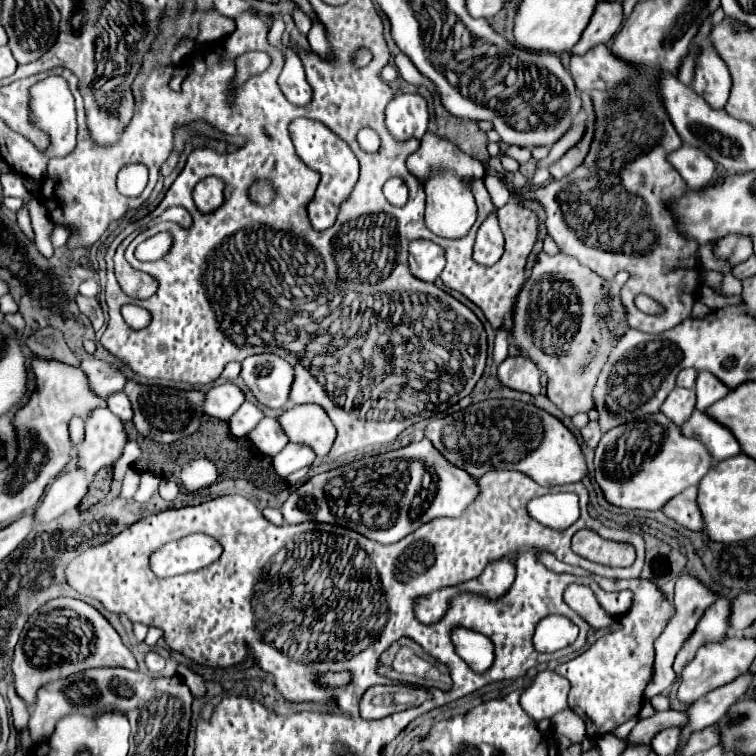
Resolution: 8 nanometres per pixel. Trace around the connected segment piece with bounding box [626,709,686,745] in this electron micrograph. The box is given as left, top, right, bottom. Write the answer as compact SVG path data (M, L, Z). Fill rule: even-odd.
M662 711L662 713L654 713L648 719L642 719L636 723L636 727L630 731L630 735L626 737L628 745L650 745L652 737L668 727L682 727L686 723L686 713L678 713L678 711Z

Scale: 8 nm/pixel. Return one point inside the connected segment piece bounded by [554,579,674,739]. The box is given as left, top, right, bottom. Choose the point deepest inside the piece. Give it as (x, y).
(607, 682)

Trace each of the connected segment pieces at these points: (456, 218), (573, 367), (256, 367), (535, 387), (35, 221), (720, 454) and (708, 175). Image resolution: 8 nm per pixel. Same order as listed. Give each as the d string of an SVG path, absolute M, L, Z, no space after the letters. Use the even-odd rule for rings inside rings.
M426 133L422 137L420 149L406 161L410 173L424 179L426 189L426 227L438 237L462 237L470 231L476 221L476 203L466 185L466 179L482 179L484 165L462 153L448 139L438 137L436 133Z
M538 255L538 263L532 269L524 289L518 295L516 309L514 309L514 325L512 325L512 337L514 343L526 351L526 355L544 369L548 377L548 399L564 413L564 415L576 415L580 411L590 411L594 407L592 399L592 387L596 383L596 377L606 363L612 345L616 337L604 329L604 319L598 319L594 315L594 307L600 297L612 297L612 283L604 281L600 275L590 271L588 267L580 265L574 257L568 255Z
M252 355L242 361L240 373L256 401L270 409L286 407L292 375L292 367L276 355Z
M508 357L504 363L498 365L496 379L514 391L522 391L528 395L540 393L540 371L538 367L524 357Z
M32 197L26 207L28 207L30 219L32 219L32 227L34 227L34 233L36 233L36 247L40 249L40 255L50 257L54 253L54 249L50 245L50 231L52 231L54 225L52 225L44 205L40 203L40 199Z
M694 411L692 417L682 425L682 429L686 437L696 437L698 441L704 441L704 447L708 449L708 453L712 453L714 461L724 461L740 453L736 437L702 411Z
M682 145L682 149L668 153L668 161L680 171L690 189L706 187L714 177L714 161L696 147Z

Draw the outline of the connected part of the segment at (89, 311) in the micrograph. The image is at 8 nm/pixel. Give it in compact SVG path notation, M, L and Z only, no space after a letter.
M76 293L76 305L78 305L78 309L84 315L90 317L94 329L100 329L102 327L102 307L100 307L100 303L96 299L86 299L80 293Z

